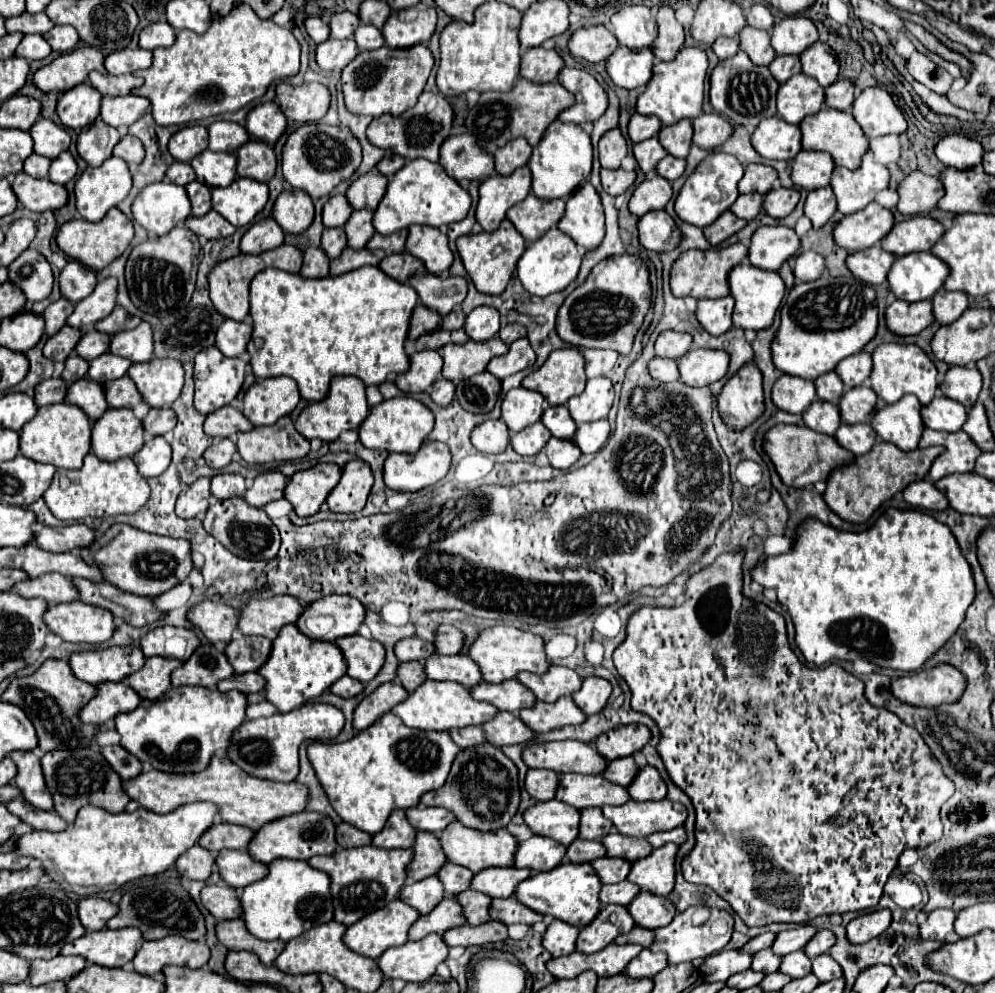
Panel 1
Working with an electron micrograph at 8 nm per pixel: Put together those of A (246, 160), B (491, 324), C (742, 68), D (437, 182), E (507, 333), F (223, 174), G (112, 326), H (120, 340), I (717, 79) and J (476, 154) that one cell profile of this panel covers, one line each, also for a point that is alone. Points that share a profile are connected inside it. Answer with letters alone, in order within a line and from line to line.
A
B
C I
D
E
F
G
H
J

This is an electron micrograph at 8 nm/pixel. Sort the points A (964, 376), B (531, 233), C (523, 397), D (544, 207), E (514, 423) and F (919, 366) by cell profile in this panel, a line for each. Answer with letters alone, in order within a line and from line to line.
A
B D
C E
F

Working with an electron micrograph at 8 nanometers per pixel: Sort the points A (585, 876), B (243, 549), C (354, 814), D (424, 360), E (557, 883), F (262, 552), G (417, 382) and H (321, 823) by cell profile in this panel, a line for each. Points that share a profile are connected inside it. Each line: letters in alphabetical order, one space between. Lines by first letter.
A E
B F
C
D G
H

